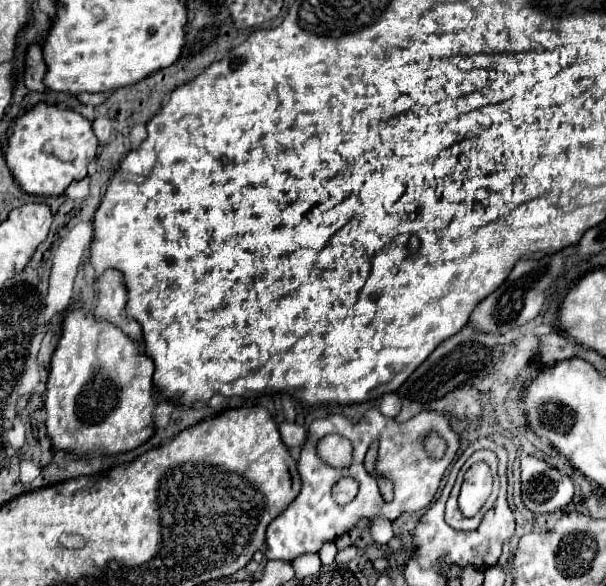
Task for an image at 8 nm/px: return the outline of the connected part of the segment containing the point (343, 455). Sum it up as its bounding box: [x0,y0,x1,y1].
[317,434,351,468]

